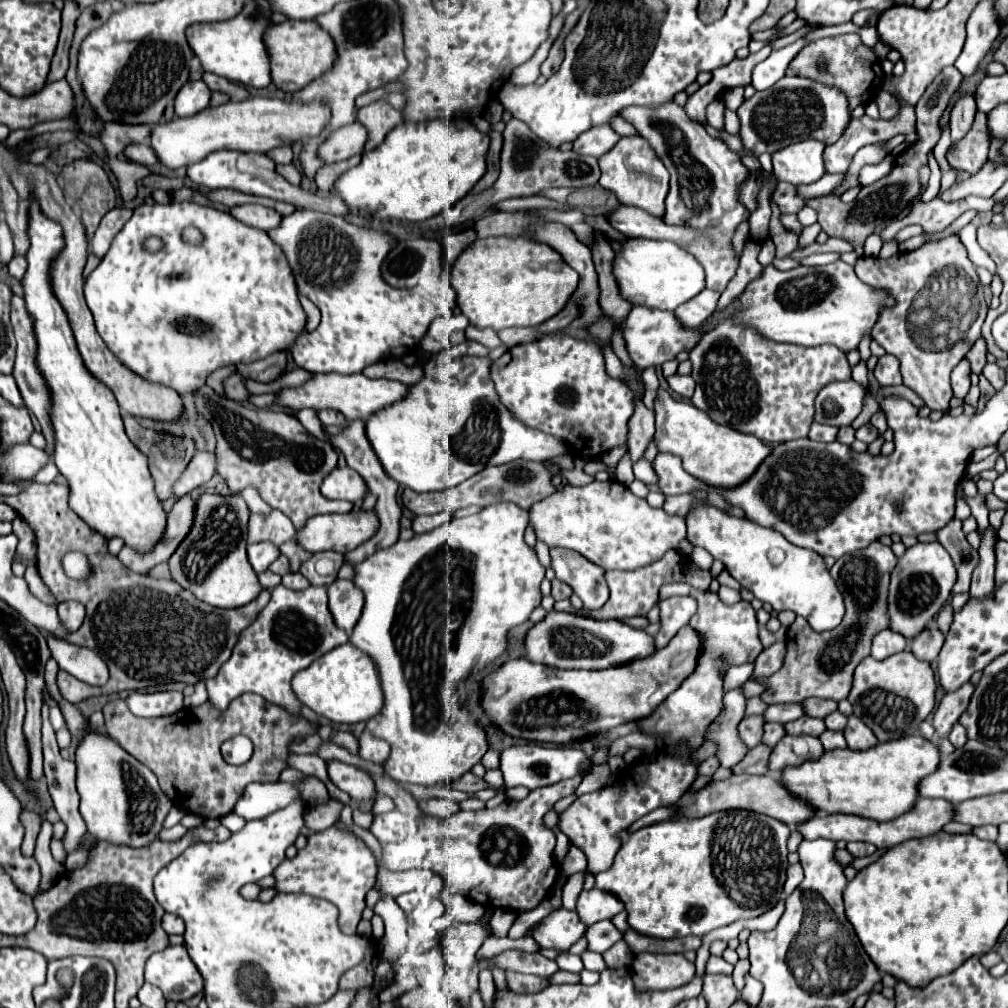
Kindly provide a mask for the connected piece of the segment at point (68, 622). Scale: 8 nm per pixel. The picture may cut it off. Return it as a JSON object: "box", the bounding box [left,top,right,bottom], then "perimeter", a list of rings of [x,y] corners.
{"box":[58,602,84,632],"perimeter":[[[60,602],[58,618],[68,632],[76,632],[84,620],[84,606],[80,602]]]}

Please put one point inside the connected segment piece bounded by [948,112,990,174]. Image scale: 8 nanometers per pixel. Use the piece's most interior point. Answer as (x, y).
(971, 154)

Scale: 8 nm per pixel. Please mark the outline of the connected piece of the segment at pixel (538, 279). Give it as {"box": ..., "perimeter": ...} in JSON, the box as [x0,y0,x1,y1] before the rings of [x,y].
{"box":[452,236,578,332],"perimeter":[[[496,236],[476,240],[460,254],[452,268],[452,286],[456,290],[457,306],[460,306],[470,324],[476,328],[492,328],[498,332],[514,326],[540,326],[548,318],[556,316],[568,304],[572,292],[578,288],[578,272],[564,264],[564,260],[560,260],[560,254],[546,244],[524,236]]]}

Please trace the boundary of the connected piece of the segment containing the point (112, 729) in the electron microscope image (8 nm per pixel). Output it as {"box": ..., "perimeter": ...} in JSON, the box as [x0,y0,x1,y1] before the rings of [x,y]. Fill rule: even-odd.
{"box":[102,692,318,820],"perimeter":[[[250,692],[232,700],[224,712],[218,712],[210,702],[204,702],[202,706],[188,708],[188,714],[184,708],[172,716],[138,718],[128,710],[126,700],[118,698],[110,700],[102,708],[102,714],[106,720],[106,734],[154,772],[170,802],[204,820],[230,814],[250,782],[276,782],[280,772],[288,768],[288,746],[294,738],[308,738],[318,730],[318,724],[312,720],[294,716],[278,704],[266,702],[262,696]],[[238,734],[248,734],[254,744],[254,754],[246,764],[230,766],[222,758],[220,746]]]}

